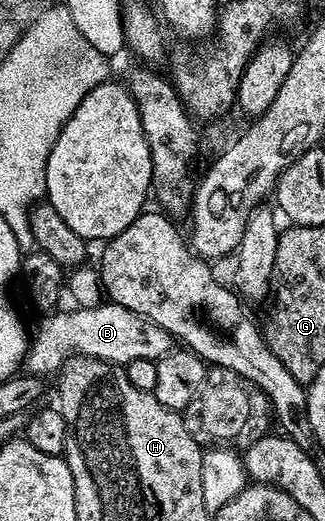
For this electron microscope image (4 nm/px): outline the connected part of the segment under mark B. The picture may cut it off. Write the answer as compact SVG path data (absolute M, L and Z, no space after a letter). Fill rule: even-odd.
M111 301L99 303L94 309L82 309L76 307L72 311L64 312L64 309L57 310L55 313L48 313L43 316L44 319L37 329L36 335L31 336L28 351L24 355L22 364L23 370L30 375L41 377L55 376L63 368L69 359L77 355L85 355L91 359L101 359L107 363L119 363L126 365L135 359L151 359L153 361L160 359L167 351L173 350L174 338L166 329L154 325L149 319L142 318L138 313L126 309L122 305Z

